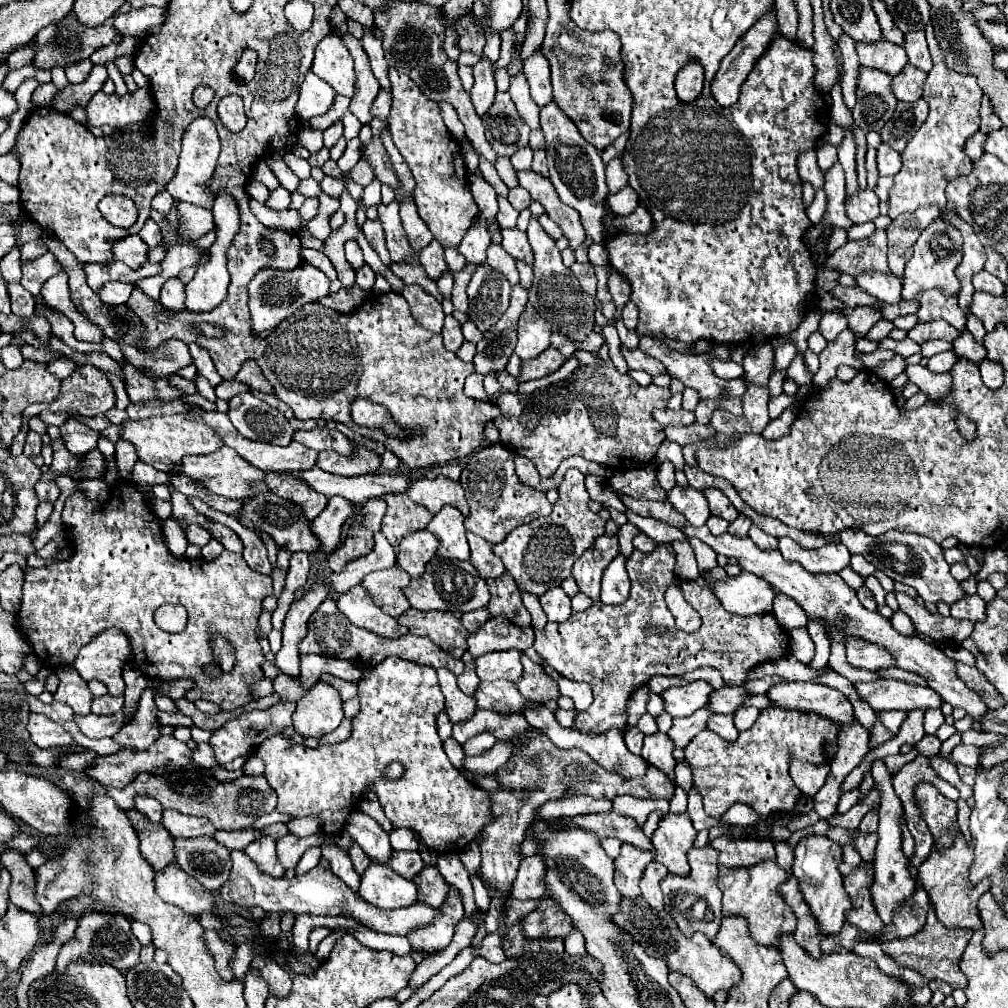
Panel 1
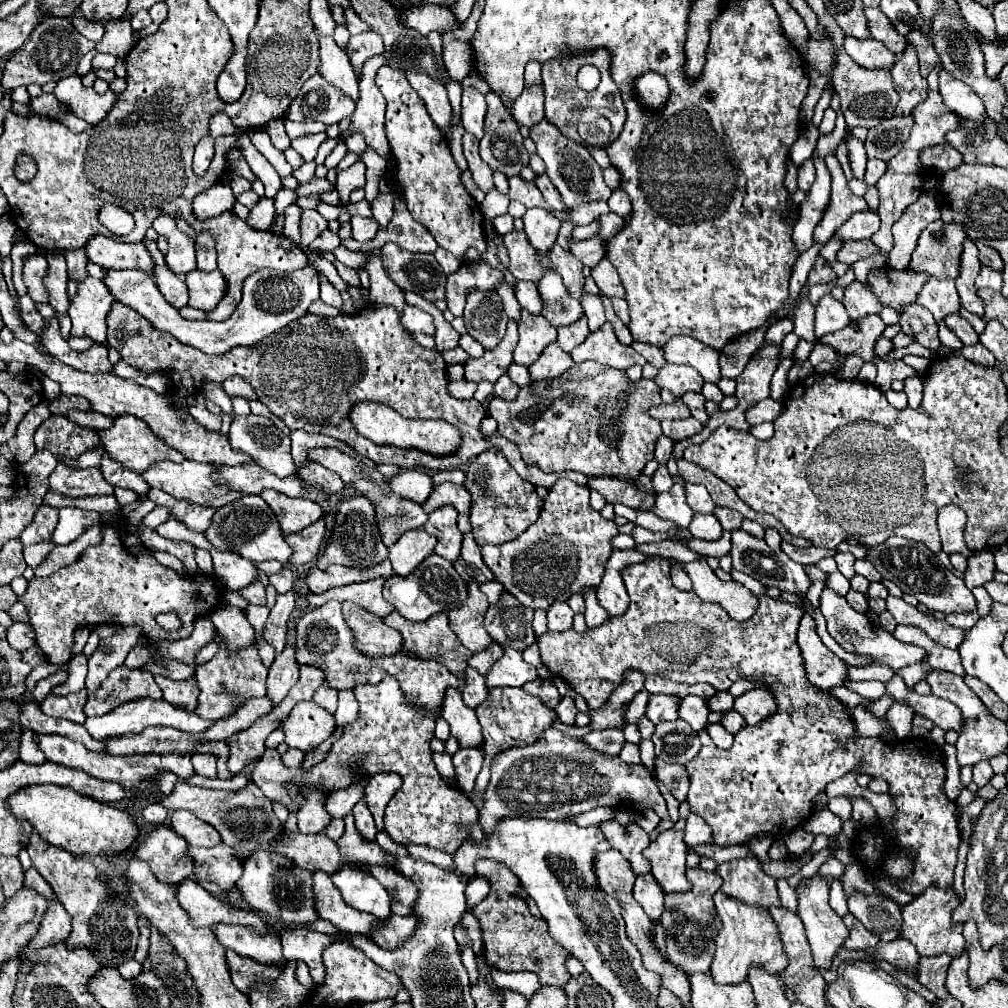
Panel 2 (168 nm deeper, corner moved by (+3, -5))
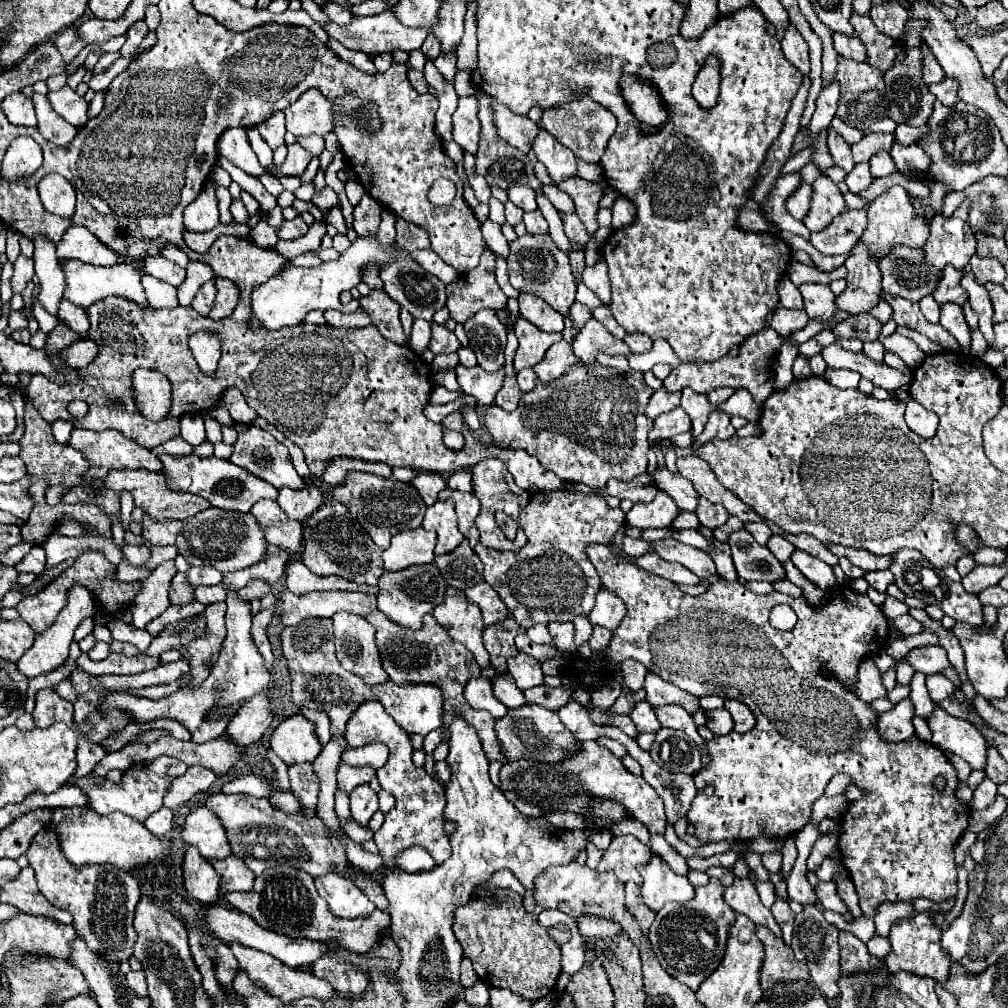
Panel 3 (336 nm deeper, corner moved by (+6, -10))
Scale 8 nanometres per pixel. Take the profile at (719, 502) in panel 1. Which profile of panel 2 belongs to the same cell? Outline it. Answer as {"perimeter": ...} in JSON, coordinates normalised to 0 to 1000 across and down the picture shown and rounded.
{"perimeter":[[[680,480],[680,490],[682,490],[682,500],[689,508],[705,510],[709,506],[709,500],[707,500],[703,488],[699,486],[699,482],[695,482],[695,480]]]}

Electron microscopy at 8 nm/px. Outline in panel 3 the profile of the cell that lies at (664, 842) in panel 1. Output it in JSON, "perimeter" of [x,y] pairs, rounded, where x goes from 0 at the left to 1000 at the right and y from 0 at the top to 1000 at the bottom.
{"perimeter":[[[647,848],[645,856],[641,860],[633,860],[633,864],[639,870],[639,896],[647,904],[655,904],[663,894],[683,896],[685,892],[688,892],[688,880],[685,878],[683,870],[669,866],[665,858],[657,856],[657,850]]]}

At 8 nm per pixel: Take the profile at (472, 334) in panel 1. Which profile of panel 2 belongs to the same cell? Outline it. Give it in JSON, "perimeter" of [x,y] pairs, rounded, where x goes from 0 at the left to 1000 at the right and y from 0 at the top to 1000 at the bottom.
{"perimeter":[[[459,331],[457,333],[457,337],[455,337],[455,343],[465,351],[465,353],[469,353],[469,355],[473,355],[473,353],[479,353],[479,343],[471,337],[471,335],[467,335],[465,331]]]}

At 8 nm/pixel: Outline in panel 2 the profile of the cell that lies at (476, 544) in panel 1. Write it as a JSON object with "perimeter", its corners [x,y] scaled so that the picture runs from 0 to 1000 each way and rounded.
{"perimeter":[[[467,528],[459,530],[457,550],[449,558],[449,563],[453,565],[453,569],[461,577],[473,577],[473,579],[477,579],[477,577],[489,575],[489,567],[481,562],[479,554],[477,554],[477,546],[475,546],[473,538],[469,536],[469,530]]]}

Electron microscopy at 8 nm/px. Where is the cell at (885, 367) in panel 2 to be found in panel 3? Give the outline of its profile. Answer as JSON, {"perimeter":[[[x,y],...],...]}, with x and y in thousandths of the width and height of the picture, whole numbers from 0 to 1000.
{"perimeter":[[[867,338],[867,340],[859,340],[857,342],[857,350],[863,352],[863,356],[871,358],[871,360],[877,360],[877,344],[873,338]]]}

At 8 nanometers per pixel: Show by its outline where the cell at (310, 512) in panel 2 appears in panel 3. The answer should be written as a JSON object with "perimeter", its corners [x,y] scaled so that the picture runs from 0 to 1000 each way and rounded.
{"perimeter":[[[258,495],[248,507],[262,523],[264,537],[286,547],[296,549],[300,545],[300,517],[288,515],[274,497]]]}

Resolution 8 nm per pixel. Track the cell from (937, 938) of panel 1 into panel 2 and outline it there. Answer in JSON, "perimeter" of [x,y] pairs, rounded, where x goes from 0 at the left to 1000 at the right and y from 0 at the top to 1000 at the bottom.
{"perimeter":[[[926,948],[926,950],[914,950],[914,970],[910,970],[918,980],[922,980],[932,990],[941,990],[938,986],[938,966],[941,958],[941,950]]]}

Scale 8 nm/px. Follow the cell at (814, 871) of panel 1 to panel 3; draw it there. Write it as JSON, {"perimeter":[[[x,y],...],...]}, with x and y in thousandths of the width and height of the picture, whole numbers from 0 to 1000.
{"perimeter":[[[798,898],[796,906],[788,912],[788,928],[786,928],[786,941],[792,953],[798,953],[802,957],[804,969],[812,977],[812,981],[821,989],[827,991],[833,987],[829,971],[835,965],[833,961],[833,938],[831,938],[831,922],[823,918],[817,908],[808,898]]]}

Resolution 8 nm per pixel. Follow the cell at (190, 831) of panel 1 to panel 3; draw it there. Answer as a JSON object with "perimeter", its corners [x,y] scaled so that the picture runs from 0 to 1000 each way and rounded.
{"perimeter":[[[196,801],[194,805],[187,807],[185,816],[181,820],[181,832],[187,838],[196,840],[202,852],[220,852],[228,848],[228,838],[222,820],[218,813],[214,813],[214,809],[204,801]]]}

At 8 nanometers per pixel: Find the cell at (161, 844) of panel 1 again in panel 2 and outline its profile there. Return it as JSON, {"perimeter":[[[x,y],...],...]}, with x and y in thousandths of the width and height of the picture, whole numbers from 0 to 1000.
{"perimeter":[[[166,819],[154,821],[136,843],[136,851],[146,855],[152,867],[160,875],[180,877],[191,871],[191,855],[188,849],[188,837]]]}

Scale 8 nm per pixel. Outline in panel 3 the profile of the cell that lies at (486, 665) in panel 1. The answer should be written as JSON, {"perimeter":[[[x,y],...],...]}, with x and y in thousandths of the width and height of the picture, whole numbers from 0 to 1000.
{"perimeter":[[[514,648],[512,652],[504,654],[504,668],[510,672],[512,682],[518,686],[532,682],[540,676],[536,656],[532,656],[530,652],[526,652],[522,648]]]}

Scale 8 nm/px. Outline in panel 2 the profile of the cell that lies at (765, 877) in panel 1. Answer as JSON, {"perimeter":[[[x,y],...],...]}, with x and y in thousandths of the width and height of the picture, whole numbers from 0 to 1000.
{"perimeter":[[[717,885],[709,887],[709,901],[717,915],[709,931],[709,952],[705,956],[705,968],[709,976],[735,976],[743,968],[743,960],[751,958],[763,966],[773,966],[779,960],[779,946],[775,938],[775,931],[771,931],[771,921],[767,919],[761,903],[751,903],[751,899],[739,899],[723,891]]]}

